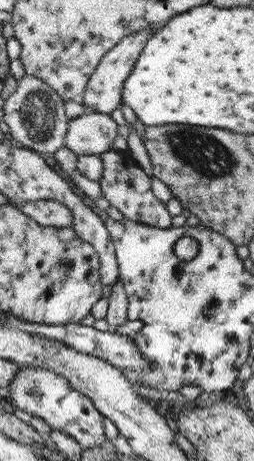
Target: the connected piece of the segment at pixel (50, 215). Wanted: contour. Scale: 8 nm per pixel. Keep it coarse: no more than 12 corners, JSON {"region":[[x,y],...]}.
{"region":[[56,201],[16,208],[42,227],[71,227],[71,211]]}

